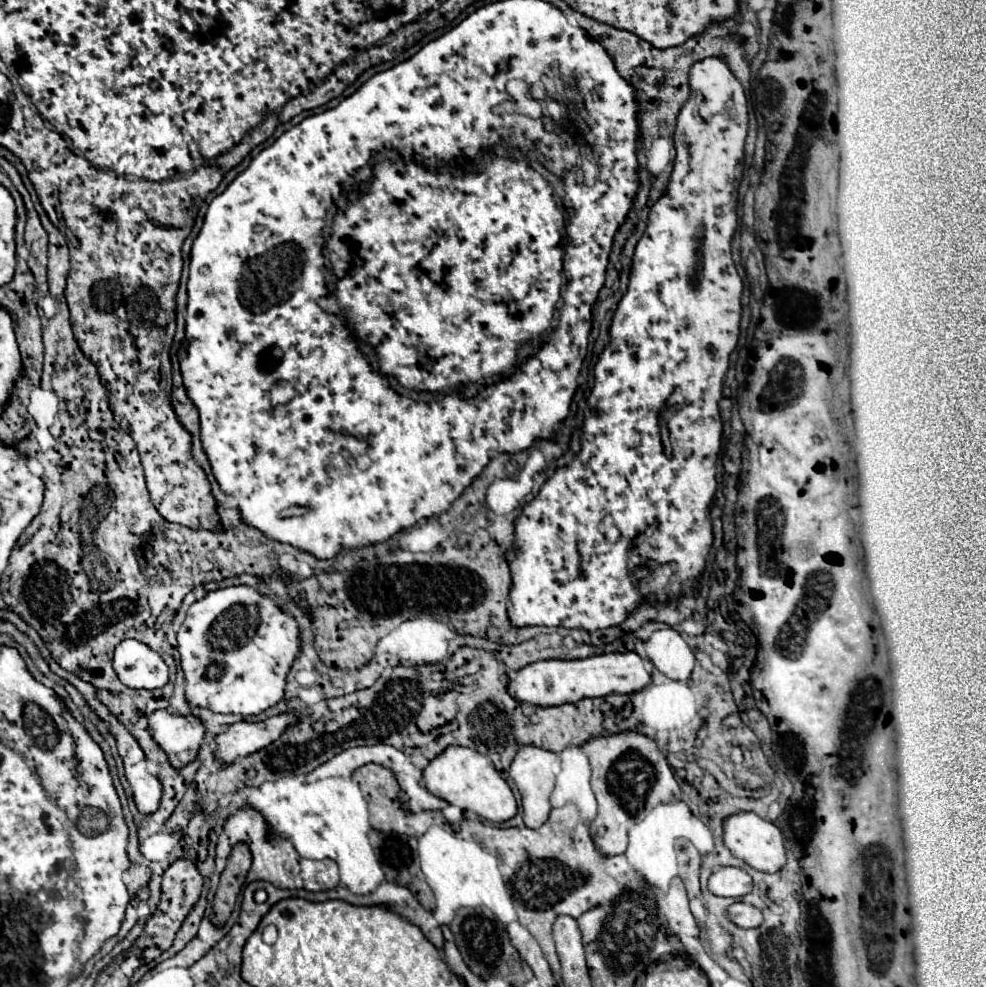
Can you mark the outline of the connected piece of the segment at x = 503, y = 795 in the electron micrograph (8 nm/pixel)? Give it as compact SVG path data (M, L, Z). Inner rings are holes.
M449 746L423 770L423 782L437 798L443 798L465 812L475 812L489 822L505 822L517 814L517 802L509 784L501 778L487 756L471 748Z

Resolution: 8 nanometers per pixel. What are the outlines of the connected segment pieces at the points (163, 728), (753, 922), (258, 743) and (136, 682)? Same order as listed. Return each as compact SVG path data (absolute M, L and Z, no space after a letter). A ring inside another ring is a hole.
M167 710L153 712L147 730L151 730L151 740L167 754L175 770L195 760L205 736L201 720L193 716L171 716Z
M737 902L729 906L729 920L739 928L757 928L763 922L763 914L751 904Z
M279 714L255 724L237 722L229 726L227 732L221 732L215 738L217 750L213 752L213 756L221 764L233 764L235 760L253 754L277 740L279 734L283 734L283 730L293 722L297 722L293 714Z
M123 640L113 652L113 670L127 688L163 688L169 680L169 670L163 658L147 644Z

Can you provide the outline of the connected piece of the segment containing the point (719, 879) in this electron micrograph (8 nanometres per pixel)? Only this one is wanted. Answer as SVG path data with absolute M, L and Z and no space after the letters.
M717 868L709 878L709 892L715 896L741 898L753 888L751 876L741 868Z

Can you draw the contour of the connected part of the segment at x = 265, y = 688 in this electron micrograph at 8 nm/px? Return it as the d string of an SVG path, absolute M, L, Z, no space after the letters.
M231 586L209 592L187 610L187 618L177 632L177 650L183 656L185 700L189 706L209 708L219 714L255 716L275 706L283 698L285 676L299 654L297 622L277 608L267 596L259 596L249 586Z

